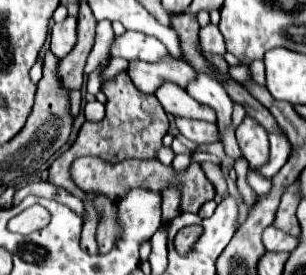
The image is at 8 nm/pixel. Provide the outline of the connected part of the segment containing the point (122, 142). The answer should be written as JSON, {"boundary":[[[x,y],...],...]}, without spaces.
{"boundary":[[[121,72],[112,81],[104,83],[101,90],[108,99],[106,117],[98,123],[86,121],[80,129],[80,135],[72,143],[72,147],[68,151],[64,151],[50,165],[48,181],[58,185],[58,187],[64,187],[66,191],[70,191],[72,195],[76,195],[80,199],[84,199],[86,193],[80,191],[72,183],[70,173],[68,173],[74,159],[78,159],[82,155],[100,157],[108,163],[118,163],[118,161],[124,161],[124,159],[154,159],[154,153],[156,153],[156,149],[162,147],[162,137],[168,131],[168,115],[162,109],[160,101],[154,95],[140,93],[126,72]]]}

